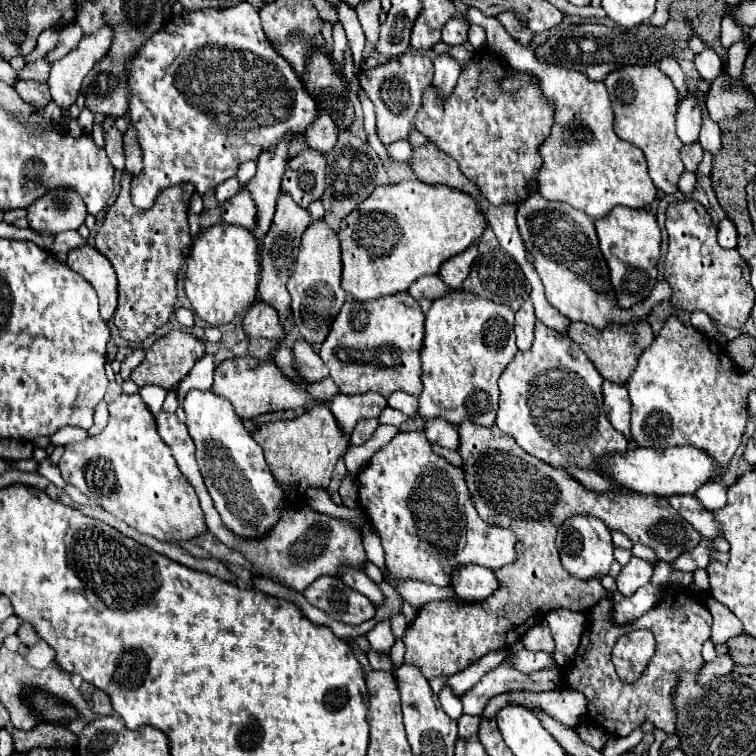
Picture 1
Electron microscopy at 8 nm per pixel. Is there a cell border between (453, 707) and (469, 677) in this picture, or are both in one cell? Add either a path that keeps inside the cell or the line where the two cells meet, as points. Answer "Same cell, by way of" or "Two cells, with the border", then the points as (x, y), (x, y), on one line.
Two cells, with the border (438, 694), (444, 687), (449, 687), (454, 692), (454, 695), (461, 700)

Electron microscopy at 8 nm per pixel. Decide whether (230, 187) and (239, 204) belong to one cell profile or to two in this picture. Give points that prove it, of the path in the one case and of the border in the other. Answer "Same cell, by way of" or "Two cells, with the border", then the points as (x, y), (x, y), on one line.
Two cells, with the border (221, 206), (224, 203), (226, 203), (227, 200), (230, 200), (232, 197), (234, 197), (234, 195), (237, 195), (244, 187)

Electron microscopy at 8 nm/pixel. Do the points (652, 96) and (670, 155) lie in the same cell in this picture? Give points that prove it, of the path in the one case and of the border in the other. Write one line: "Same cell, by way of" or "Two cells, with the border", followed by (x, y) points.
Same cell, by way of (669, 153)

